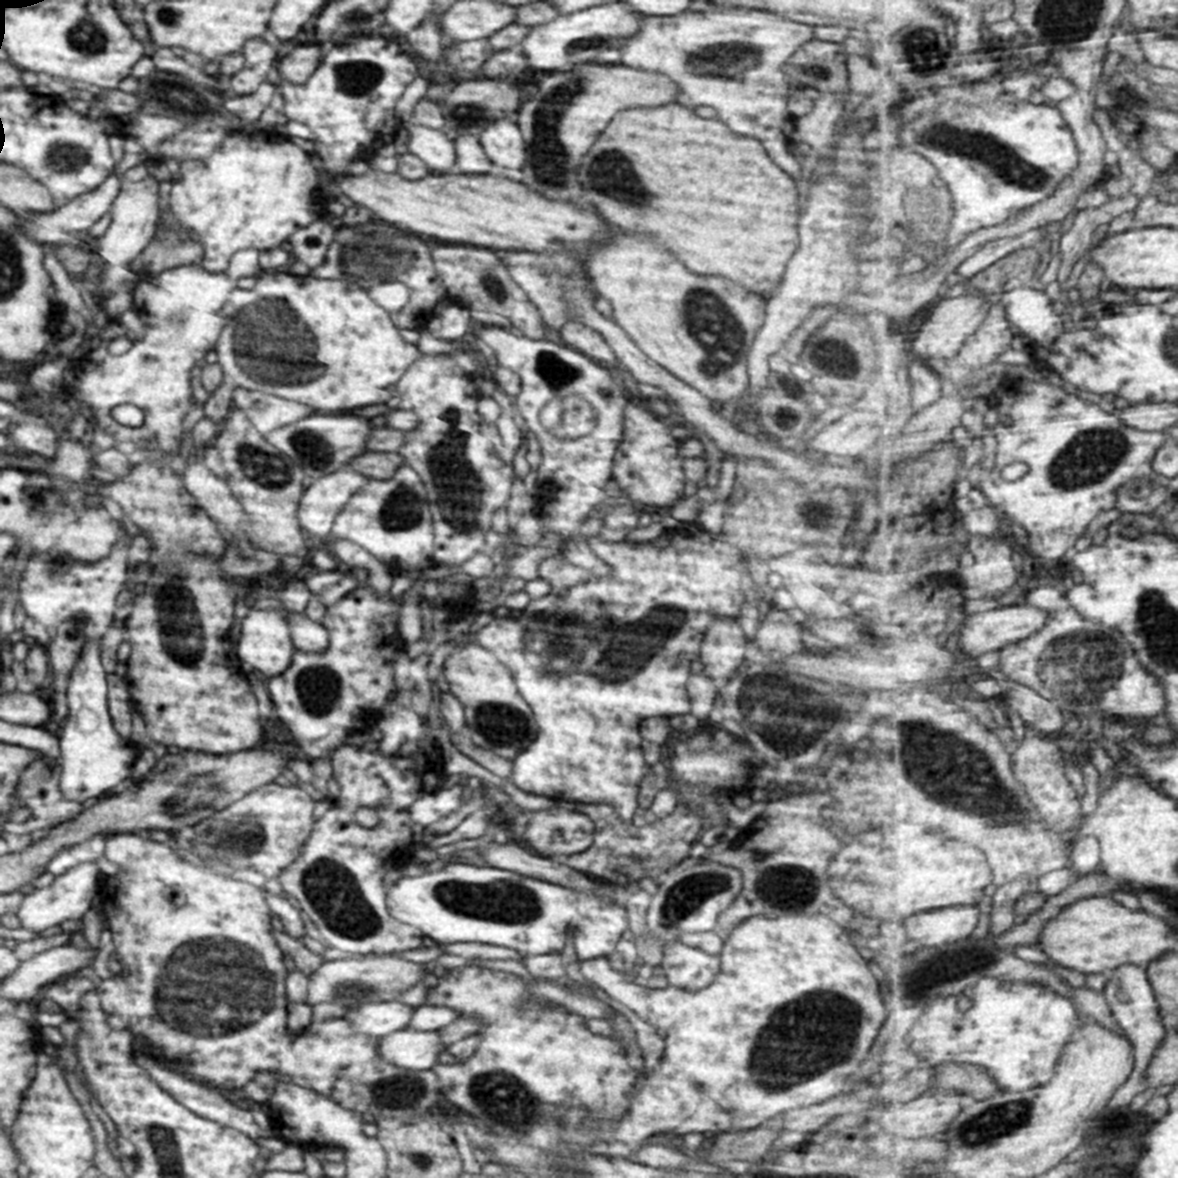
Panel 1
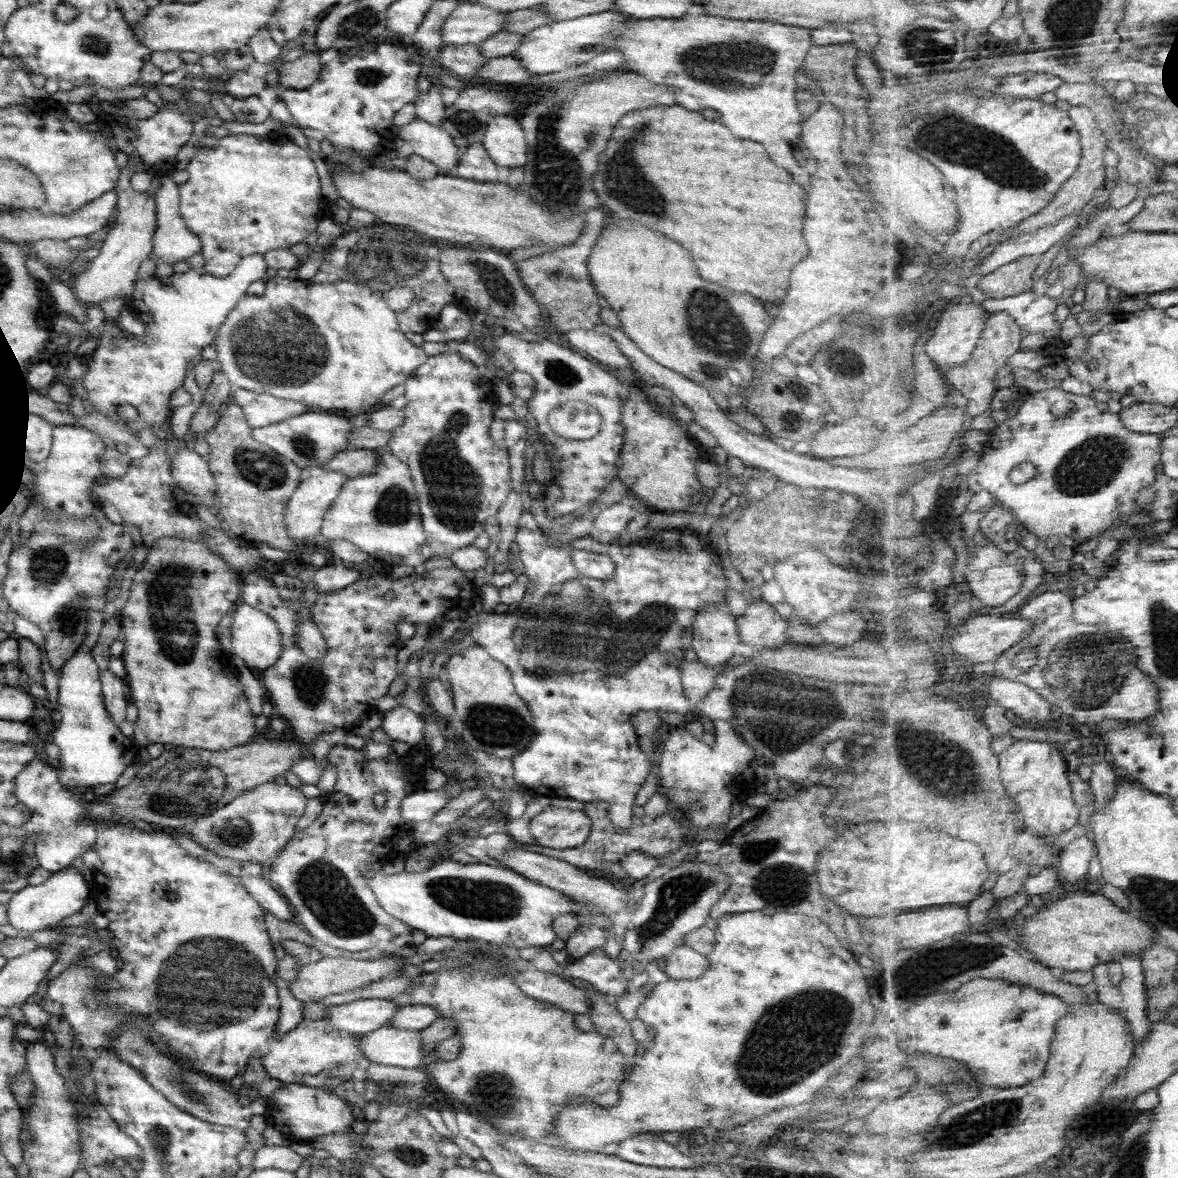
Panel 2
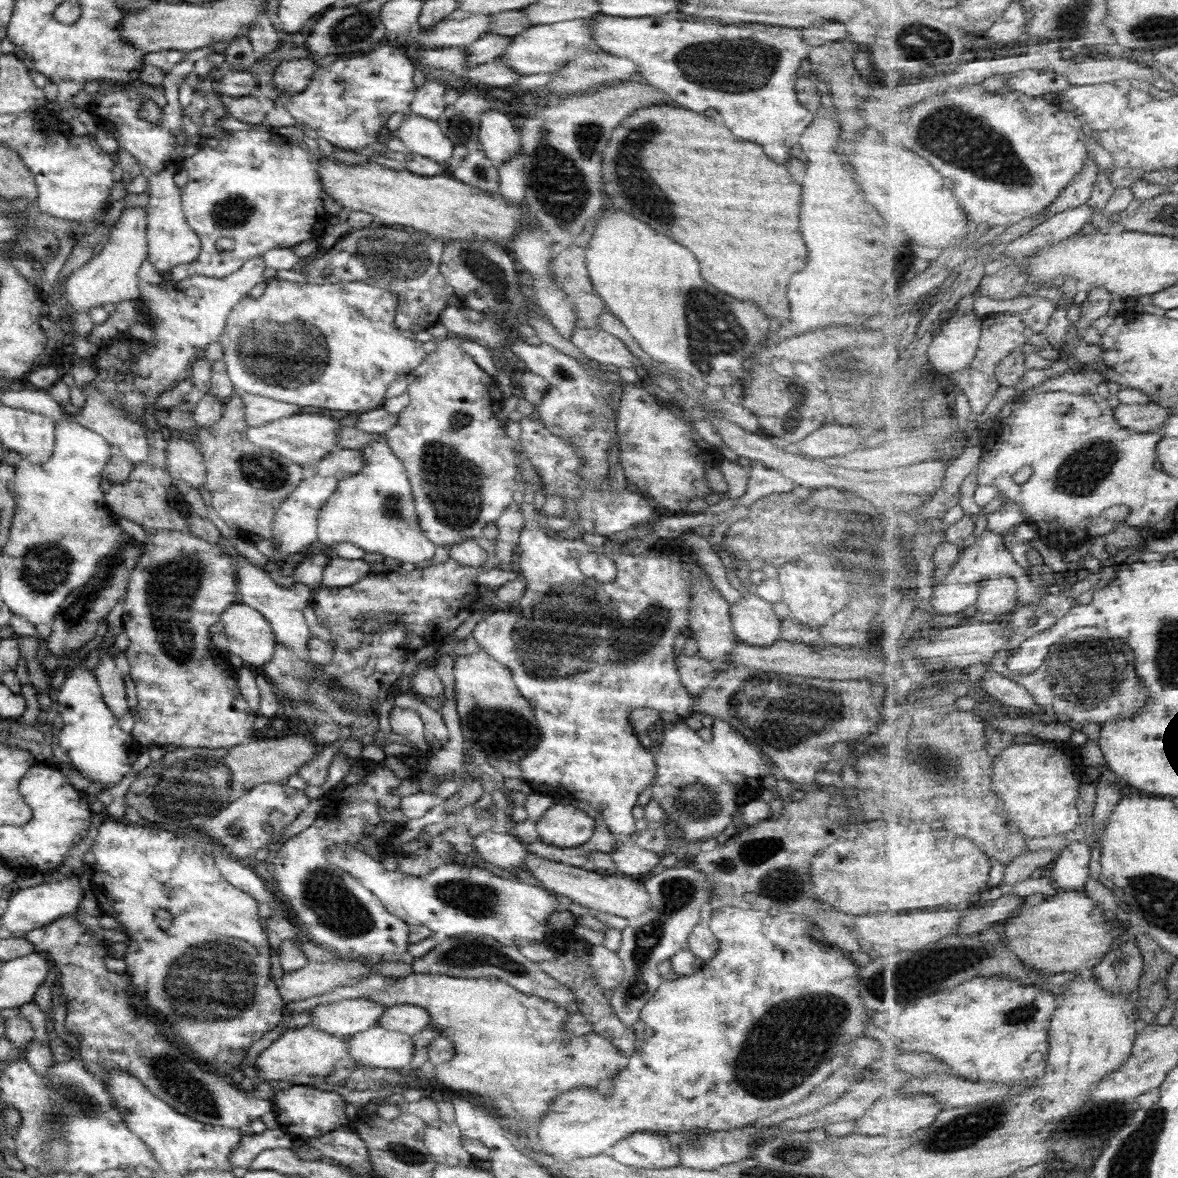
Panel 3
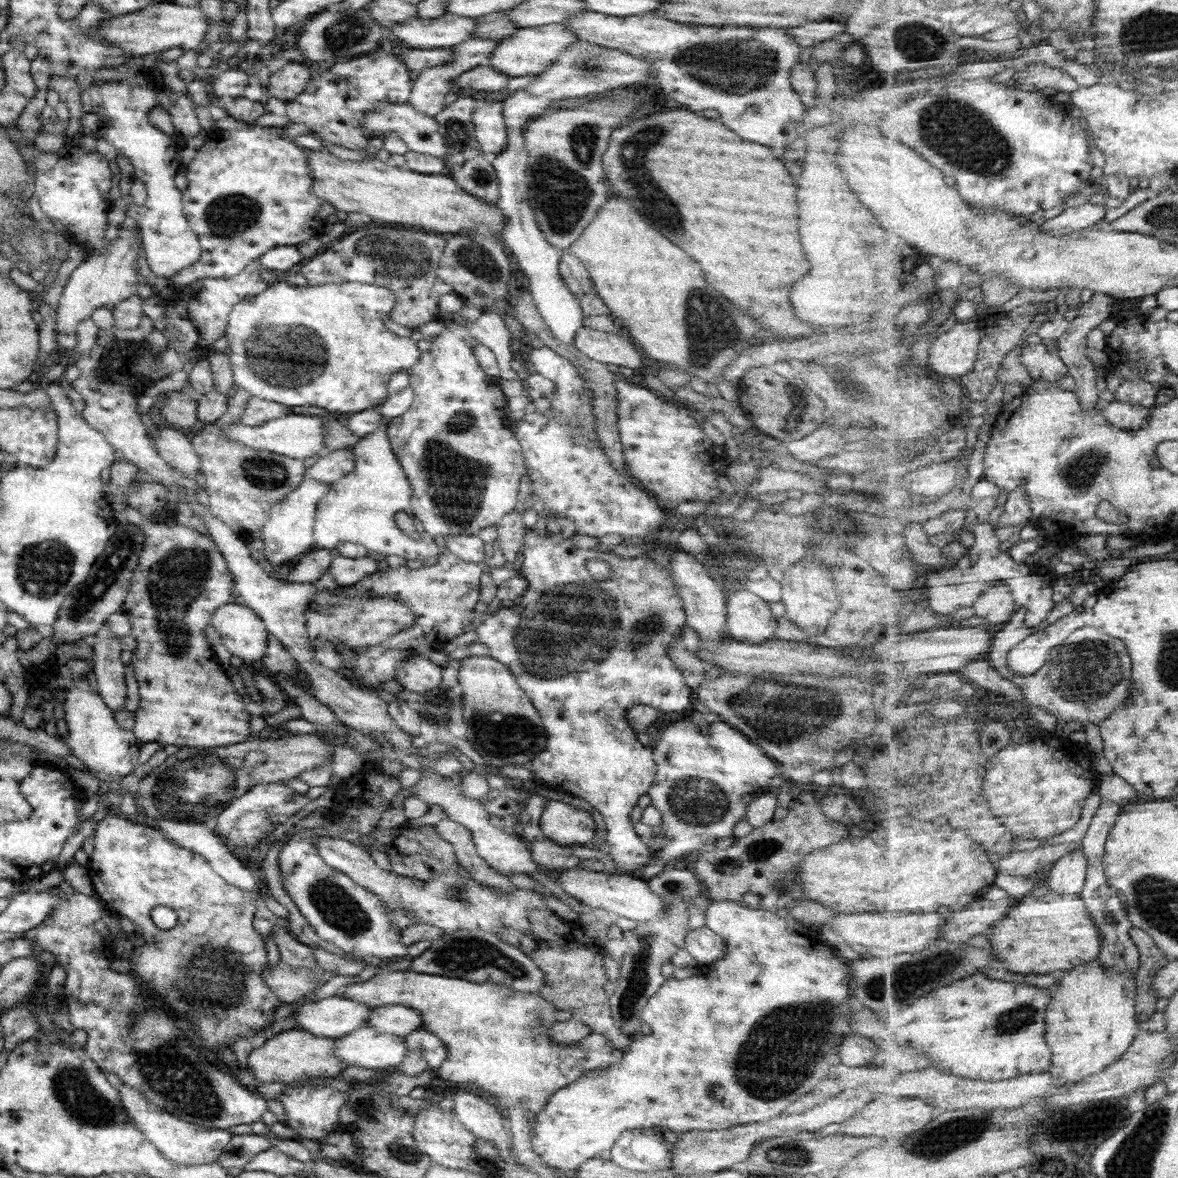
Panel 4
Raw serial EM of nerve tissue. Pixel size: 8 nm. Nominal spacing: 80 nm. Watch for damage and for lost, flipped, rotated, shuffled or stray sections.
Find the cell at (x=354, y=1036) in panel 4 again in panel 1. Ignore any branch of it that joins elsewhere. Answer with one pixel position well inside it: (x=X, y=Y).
(x=417, y=1050)

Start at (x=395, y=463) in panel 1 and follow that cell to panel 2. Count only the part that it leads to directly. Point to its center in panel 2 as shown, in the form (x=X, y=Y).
(x=354, y=462)

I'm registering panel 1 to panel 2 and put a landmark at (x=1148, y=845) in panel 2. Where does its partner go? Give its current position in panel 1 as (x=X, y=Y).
(x=1154, y=848)

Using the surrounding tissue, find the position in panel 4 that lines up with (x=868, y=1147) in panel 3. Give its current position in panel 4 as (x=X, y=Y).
(x=868, y=1147)

